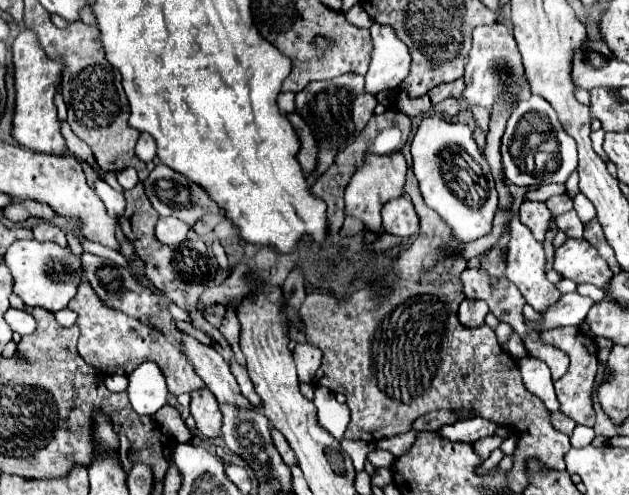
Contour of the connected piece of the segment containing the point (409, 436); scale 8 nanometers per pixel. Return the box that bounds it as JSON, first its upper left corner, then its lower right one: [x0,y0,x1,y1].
[378,431,418,455]

